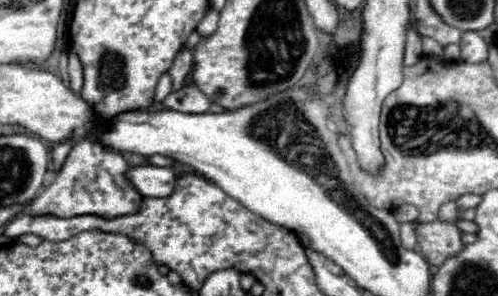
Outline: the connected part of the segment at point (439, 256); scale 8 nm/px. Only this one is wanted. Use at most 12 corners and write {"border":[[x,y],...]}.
{"border":[[453,222],[415,228],[425,260],[441,266],[463,248]]}

